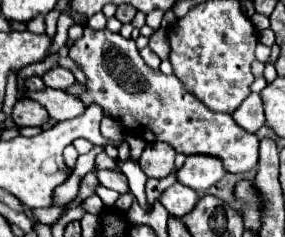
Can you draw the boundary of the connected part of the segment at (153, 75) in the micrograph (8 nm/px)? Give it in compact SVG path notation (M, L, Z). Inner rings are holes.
M84 28L84 36L74 42L68 56L78 64L78 68L86 76L84 92L78 96L84 102L84 106L98 104L102 108L104 116L110 116L110 118L118 120L126 128L126 132L132 132L146 142L156 142L156 140L166 142L178 154L184 154L184 156L190 156L190 154L214 156L214 158L222 160L226 172L234 172L234 174L248 172L258 164L258 138L256 138L256 134L250 134L244 128L240 128L232 120L230 114L210 112L210 108L206 108L202 102L198 102L198 98L190 90L186 90L184 84L174 74L166 76L160 70L152 70L150 66L146 66L146 62L142 60L134 40L126 40L120 34L114 34L106 28L98 30L98 32L94 32L90 28Z

